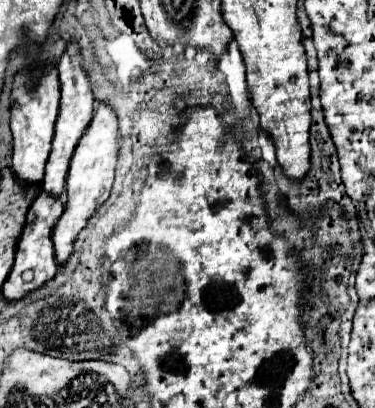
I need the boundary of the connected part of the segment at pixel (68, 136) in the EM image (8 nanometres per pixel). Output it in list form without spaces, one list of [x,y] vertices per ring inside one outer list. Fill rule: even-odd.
[[[75,42],[69,44],[65,54],[59,60],[59,86],[61,86],[61,106],[59,106],[59,118],[55,124],[55,138],[53,138],[53,150],[45,166],[45,178],[43,178],[43,192],[59,198],[65,192],[65,178],[69,170],[71,156],[75,152],[75,146],[79,144],[83,132],[91,124],[93,118],[93,94],[89,88],[89,78],[81,68],[81,54]]]

